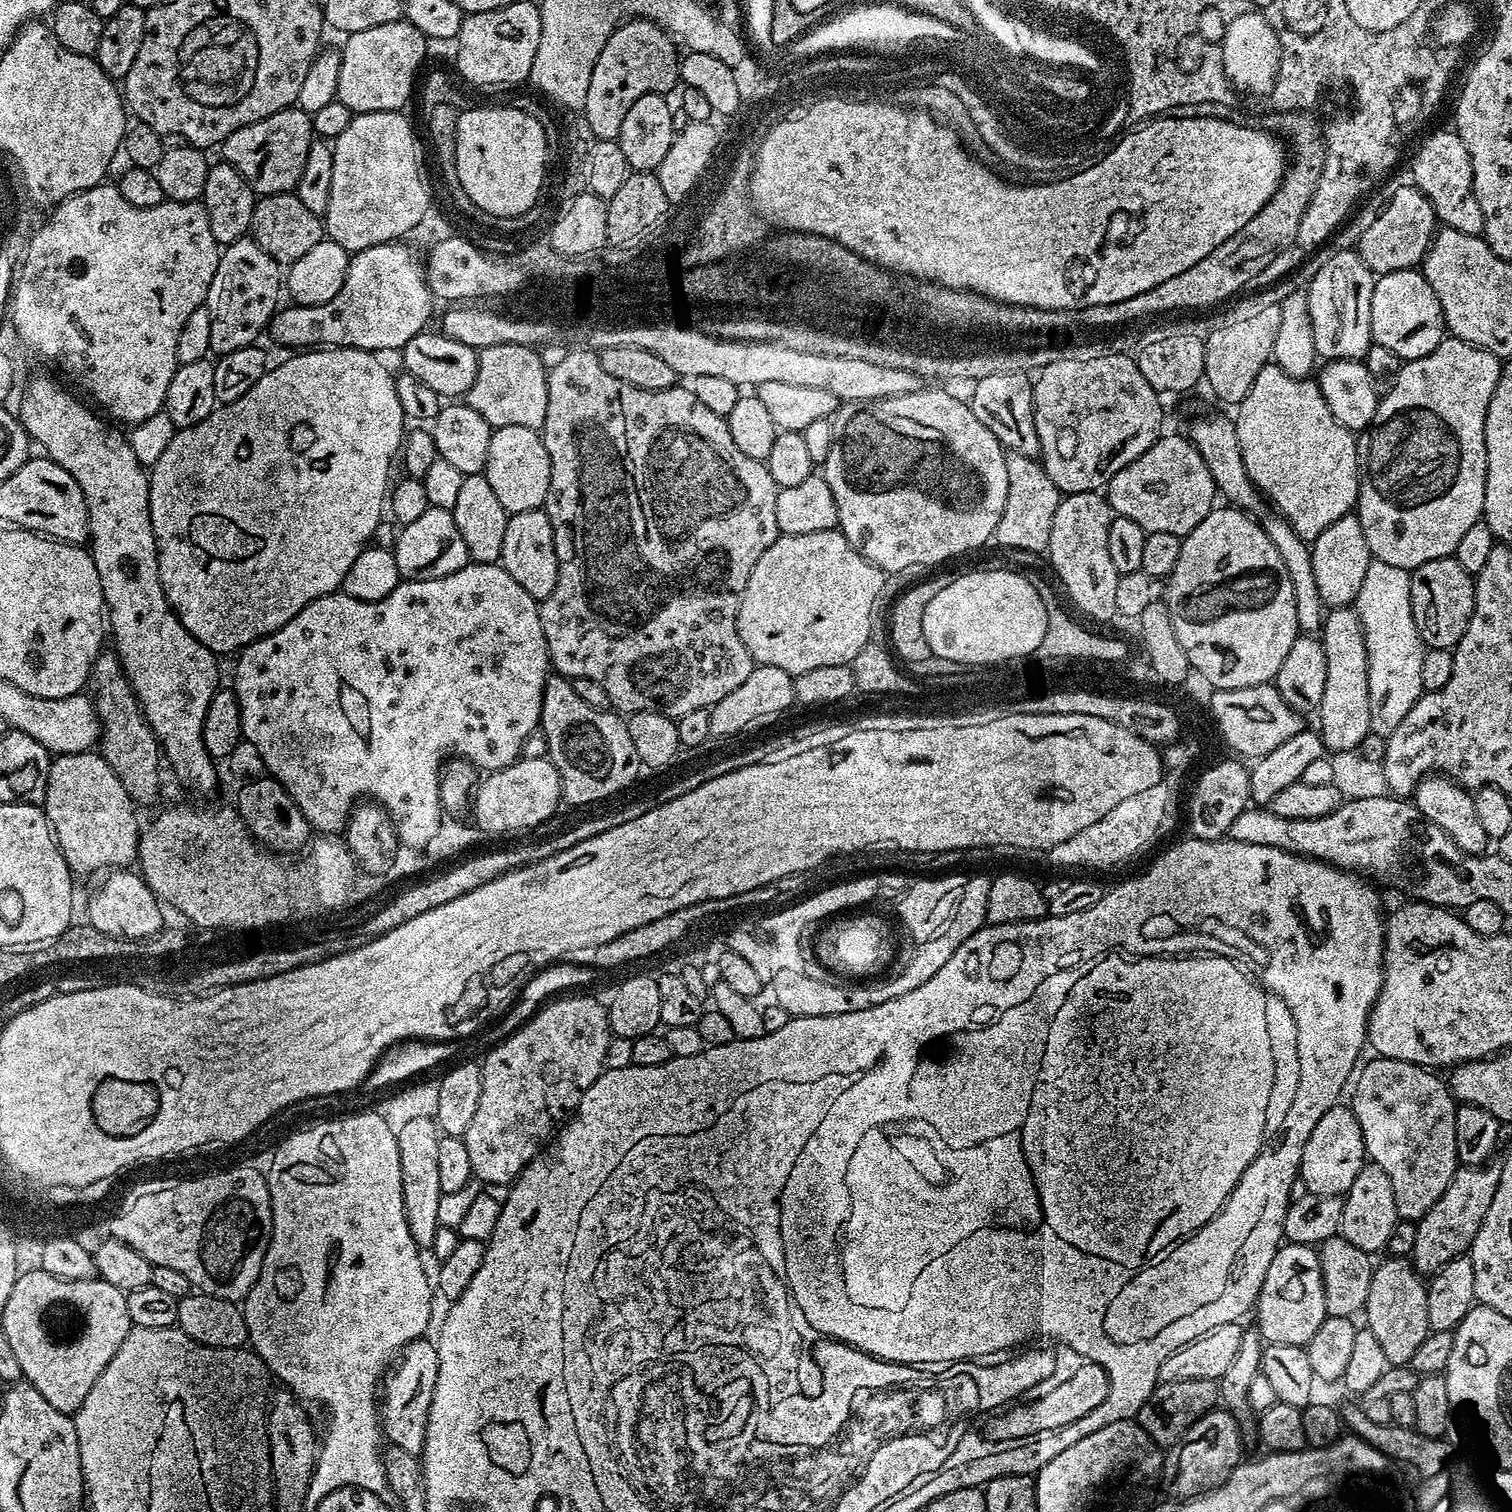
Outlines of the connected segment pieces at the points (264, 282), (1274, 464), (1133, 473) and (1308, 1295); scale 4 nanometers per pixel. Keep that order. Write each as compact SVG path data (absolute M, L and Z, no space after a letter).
M241 238L227 245L220 253L218 270L214 270L214 278L210 282L206 307L210 314L210 349L213 353L223 354L242 350L247 344L259 341L260 331L265 331L272 317L278 311L282 296L282 266L262 246L258 246L251 238Z
M1269 362L1258 370L1258 378L1254 378L1246 398L1242 398L1235 409L1234 419L1246 474L1250 474L1257 490L1303 540L1310 542L1318 538L1330 522L1338 522L1338 518L1355 509L1361 466L1356 460L1356 436L1330 414L1330 406L1326 406L1326 398L1322 398L1322 390L1315 379L1294 378L1275 362Z
M1161 435L1138 459L1118 470L1106 485L1106 499L1113 513L1134 518L1147 533L1161 532L1183 538L1217 503L1216 483L1206 462L1202 462L1202 454L1198 454L1191 440L1180 436Z
M1281 1243L1266 1270L1266 1278L1262 1278L1262 1290L1254 1305L1255 1331L1268 1344L1307 1346L1327 1315L1319 1251L1310 1244Z

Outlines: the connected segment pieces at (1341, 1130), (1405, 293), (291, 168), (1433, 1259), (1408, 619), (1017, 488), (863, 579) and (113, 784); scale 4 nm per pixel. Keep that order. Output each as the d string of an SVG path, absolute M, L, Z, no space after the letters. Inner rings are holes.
M1337 1102L1330 1110L1326 1110L1326 1114L1322 1114L1322 1118L1318 1118L1318 1126L1310 1130L1302 1150L1298 1178L1308 1187L1309 1192L1343 1197L1350 1190L1354 1178L1358 1178L1358 1170L1362 1170L1365 1163L1362 1126L1358 1126L1358 1118L1347 1103Z
M1403 268L1375 277L1370 298L1370 326L1373 341L1386 346L1386 350L1404 362L1430 354L1446 336L1442 306L1423 271L1416 268Z
M293 106L231 132L222 141L223 159L240 171L240 176L257 197L292 192L306 166L313 139L311 115L303 108Z
M1488 1162L1483 1166L1457 1167L1454 1178L1450 1186L1446 1186L1442 1198L1438 1198L1438 1202L1434 1202L1434 1206L1430 1206L1428 1213L1416 1224L1410 1257L1410 1263L1416 1272L1434 1273L1446 1266L1446 1262L1456 1256L1465 1255L1471 1249L1482 1226L1482 1218L1486 1218L1486 1210L1490 1210L1490 1202L1494 1202L1500 1170L1501 1165L1496 1162Z
M1373 559L1372 565L1366 570L1366 578L1362 578L1362 590L1358 590L1354 607L1356 616L1360 619L1362 634L1366 648L1366 658L1368 659L1368 693L1370 694L1370 732L1387 738L1395 730L1398 722L1418 702L1418 698L1424 695L1422 686L1422 658L1424 657L1426 646L1418 634L1418 626L1414 622L1414 614L1410 606L1410 582L1412 574L1409 569L1390 566L1390 562L1382 562ZM1402 646L1412 648L1412 670L1406 670L1408 664L1402 664Z
M1005 451L1004 462L1006 464L1006 478L1008 489L1006 490L1005 506L1002 516L994 533L995 543L1000 543L1004 548L1017 548L1020 552L1047 553L1050 542L1050 530L1054 526L1054 510L1058 510L1062 499L1062 493L1055 482L1044 473L1043 463L1031 456L1023 456L1021 452Z
M822 530L814 534L779 535L775 542L754 562L746 590L740 596L736 625L738 634L757 665L778 666L794 678L818 666L851 665L858 650L873 639L872 611L884 588L885 573L874 566L839 530Z
M89 750L75 752L65 756L57 755L48 766L48 785L42 805L48 825L60 849L60 855L68 872L96 872L99 868L116 870L128 866L138 856L138 831L136 832L137 805L133 804L130 794L126 794L126 786L118 782L114 770L105 762L99 751Z

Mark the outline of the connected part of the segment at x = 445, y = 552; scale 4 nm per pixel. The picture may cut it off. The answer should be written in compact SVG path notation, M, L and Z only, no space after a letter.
M429 506L426 514L422 514L414 522L403 525L399 531L392 553L404 580L446 578L446 574L454 574L470 562L466 542L462 542L462 534L459 533L449 509Z

